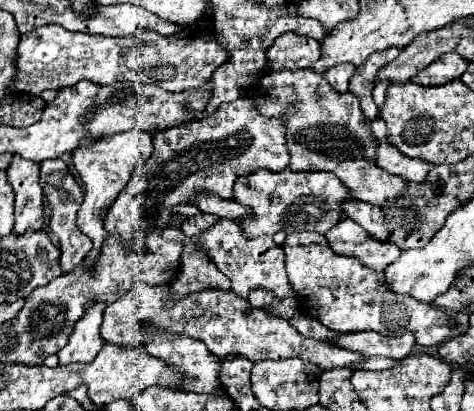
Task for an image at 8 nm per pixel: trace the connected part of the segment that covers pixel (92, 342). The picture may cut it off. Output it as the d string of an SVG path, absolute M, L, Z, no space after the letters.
M91 304L83 320L75 324L69 344L57 352L61 364L95 360L95 356L103 348L103 340L99 340L99 326L103 320L103 310L105 310L105 304Z

